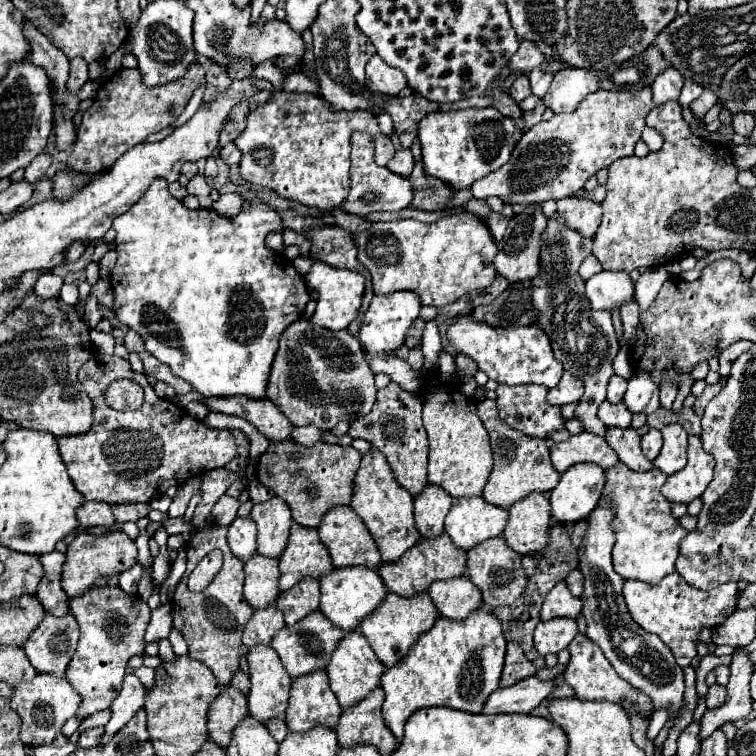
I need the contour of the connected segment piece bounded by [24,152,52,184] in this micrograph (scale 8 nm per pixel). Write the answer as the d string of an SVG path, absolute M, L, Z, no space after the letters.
M42 152L42 154L38 154L32 162L30 162L30 166L26 168L26 174L24 174L24 178L30 182L30 184L34 184L34 182L38 182L44 174L46 174L46 170L48 170L48 166L50 166L50 162L52 162L52 156L48 154L48 152Z

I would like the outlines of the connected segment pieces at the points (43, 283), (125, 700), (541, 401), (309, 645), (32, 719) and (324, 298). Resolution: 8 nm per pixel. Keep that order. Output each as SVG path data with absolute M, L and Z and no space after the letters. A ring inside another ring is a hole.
M42 274L34 286L34 292L40 296L40 298L52 298L52 296L58 296L60 294L60 288L64 284L64 278L58 276L58 274Z
M126 674L118 698L112 702L112 708L110 708L112 716L106 724L106 734L102 738L102 744L106 744L108 738L114 736L116 730L120 730L136 714L136 710L142 708L144 694L146 694L146 688L142 686L142 682L134 674Z
M500 384L496 388L496 404L498 404L498 412L500 418L512 426L514 430L520 430L528 436L534 438L548 438L552 432L562 430L566 420L560 414L560 406L552 406L548 404L546 396L548 396L548 388L546 386L536 386L536 384L520 384L520 386L508 386L508 384Z
M320 610L308 614L306 618L302 618L300 622L296 622L296 626L286 626L284 630L280 630L270 646L278 652L286 672L296 678L302 674L308 674L312 670L320 670L326 668L330 654L334 652L336 644L340 642L340 638L344 636L344 630L336 630L336 626L332 626L332 622L328 622L328 618L324 618L324 614L320 614Z
M36 674L32 682L20 682L20 686L14 688L12 696L12 708L22 718L20 738L26 746L52 744L52 740L60 734L62 724L76 714L78 706L80 706L78 692L64 676L54 676L54 674Z
M316 262L310 272L308 272L308 284L316 288L318 292L318 306L314 310L312 322L316 326L322 328L330 328L330 330L344 330L358 314L360 304L362 304L362 294L364 294L364 276L360 276L358 272L350 272L350 270L340 270L340 268L330 268L328 264Z

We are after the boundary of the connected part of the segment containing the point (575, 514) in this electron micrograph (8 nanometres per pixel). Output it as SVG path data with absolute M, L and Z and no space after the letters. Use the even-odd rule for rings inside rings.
M576 464L568 472L562 474L558 486L550 492L550 514L556 522L578 522L590 516L600 500L600 492L604 486L604 470L596 464Z

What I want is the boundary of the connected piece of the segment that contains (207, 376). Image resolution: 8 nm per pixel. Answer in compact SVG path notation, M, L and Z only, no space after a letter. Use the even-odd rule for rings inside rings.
M154 178L150 190L136 202L138 210L142 204L150 208L140 210L140 222L128 224L132 230L128 236L118 236L122 242L116 244L118 262L110 274L114 290L116 318L136 330L146 350L166 364L174 376L184 378L202 396L248 396L264 398L268 372L272 358L278 350L278 340L290 322L296 322L310 300L302 274L286 264L278 252L266 248L266 236L280 232L282 218L268 206L252 206L250 212L226 218L214 210L188 210L180 200L168 192L164 178Z

